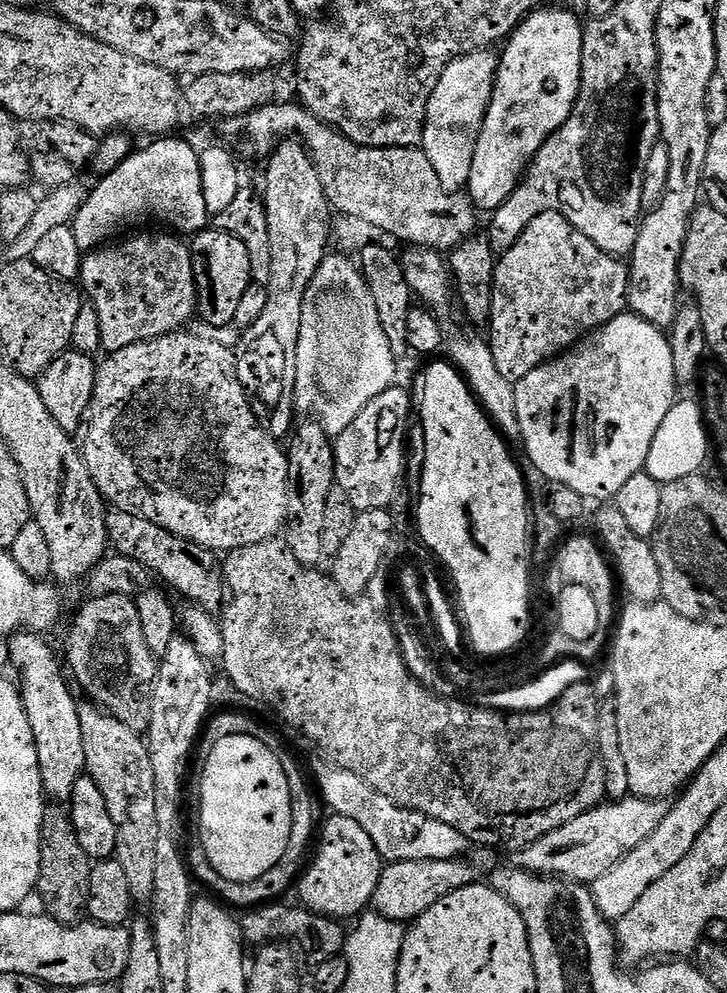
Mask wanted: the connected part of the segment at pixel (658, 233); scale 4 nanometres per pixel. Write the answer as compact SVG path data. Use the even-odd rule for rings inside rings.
M656 209L647 211L641 219L638 234L635 238L635 246L630 253L628 264L628 308L635 315L641 316L646 322L650 322L661 330L671 329L676 320L678 301L676 302L676 290L680 285L680 258L684 252L684 243L688 237L688 226L691 217L686 214L673 215L660 218Z

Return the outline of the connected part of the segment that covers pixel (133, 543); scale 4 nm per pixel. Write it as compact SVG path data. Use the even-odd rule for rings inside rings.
M112 510L107 513L108 517L108 543L113 549L117 548L119 555L133 565L141 564L144 568L149 568L160 580L165 580L174 591L185 596L195 607L203 608L205 612L213 614L221 611L226 600L226 581L221 565L218 563L217 553L212 552L205 546L200 546L196 542L187 541L186 538L176 537L169 530L164 530L160 526L154 525L149 520L144 520L140 516L132 516L129 512Z

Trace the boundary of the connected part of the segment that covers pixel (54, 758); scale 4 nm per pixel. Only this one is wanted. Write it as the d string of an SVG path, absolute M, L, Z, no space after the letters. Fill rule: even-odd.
M21 630L13 632L7 641L8 652L20 671L18 687L24 699L26 714L30 718L30 726L34 730L36 749L38 750L38 766L42 774L45 793L52 796L53 801L71 801L74 782L85 775L88 759L86 746L82 738L82 722L80 721L80 704L72 697L68 689L69 677L65 665L56 657L56 652L44 641L39 632Z

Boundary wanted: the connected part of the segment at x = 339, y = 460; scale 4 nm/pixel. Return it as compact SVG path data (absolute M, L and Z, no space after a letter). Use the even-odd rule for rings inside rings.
M393 386L382 394L378 394L378 398L374 398L362 410L362 414L358 414L358 418L354 418L354 422L350 422L350 426L346 426L346 430L342 430L339 436L334 440L334 451L336 453L336 484L344 491L344 496L350 503L356 507L357 513L374 510L375 508L391 509L392 499L396 496L396 491L400 488L400 479L406 476L406 456L404 460L404 444L406 448L406 432L404 436L404 427L408 424L408 392L399 386Z

